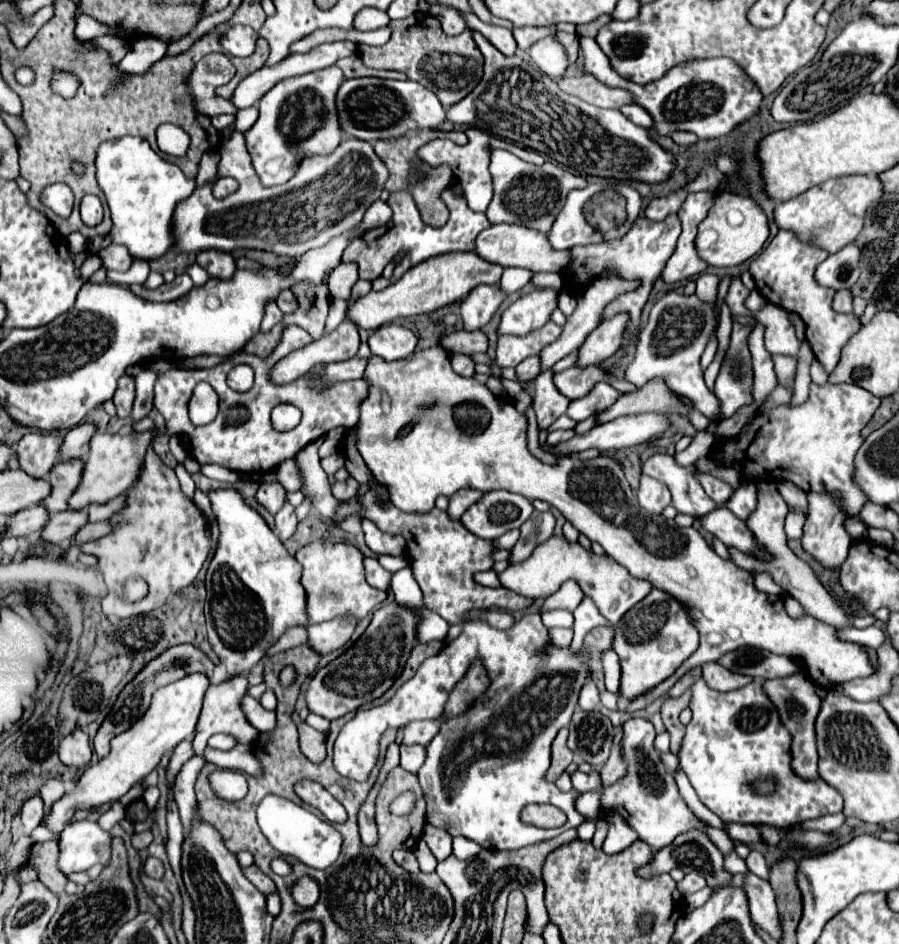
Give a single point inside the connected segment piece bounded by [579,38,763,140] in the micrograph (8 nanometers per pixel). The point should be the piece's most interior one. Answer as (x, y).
(710, 98)

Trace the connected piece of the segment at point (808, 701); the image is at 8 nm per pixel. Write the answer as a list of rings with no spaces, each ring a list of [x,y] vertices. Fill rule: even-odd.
[[[805,672],[799,674],[791,674],[787,678],[773,678],[773,680],[765,680],[763,682],[763,692],[767,694],[767,698],[771,698],[773,706],[779,710],[779,720],[783,722],[783,726],[789,730],[791,734],[791,770],[805,780],[817,780],[819,772],[817,772],[817,744],[815,744],[815,718],[819,714],[819,706],[821,706],[821,698],[815,694],[813,690],[813,682],[811,678],[807,678]]]

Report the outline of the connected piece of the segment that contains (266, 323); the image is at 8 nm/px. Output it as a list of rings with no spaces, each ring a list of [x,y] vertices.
[[[267,302],[267,310],[265,310],[265,320],[261,324],[261,332],[269,332],[277,322],[281,322],[283,312],[277,308],[275,302]]]

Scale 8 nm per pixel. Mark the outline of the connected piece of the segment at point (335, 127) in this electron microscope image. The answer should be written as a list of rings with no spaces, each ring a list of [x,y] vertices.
[[[329,66],[327,70],[285,78],[261,98],[259,118],[247,132],[243,132],[243,136],[263,186],[285,184],[297,172],[297,166],[305,156],[329,154],[341,142],[343,132],[335,112],[335,94],[341,82],[341,68]]]

